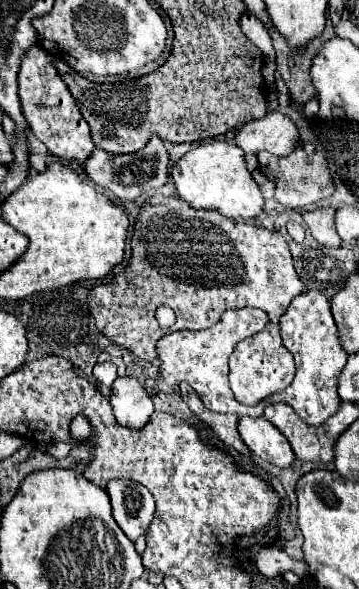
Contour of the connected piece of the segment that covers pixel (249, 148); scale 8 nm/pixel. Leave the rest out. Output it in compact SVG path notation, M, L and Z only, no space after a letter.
M272 111L262 119L244 123L234 141L244 153L268 151L272 155L288 155L298 141L298 129L290 117Z

